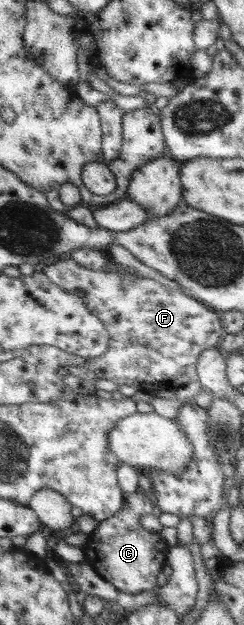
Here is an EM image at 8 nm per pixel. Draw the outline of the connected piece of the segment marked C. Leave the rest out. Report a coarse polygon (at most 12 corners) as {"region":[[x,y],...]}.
{"region":[[138,489],[80,549],[117,592],[161,583],[168,546],[140,523],[161,513]]}

